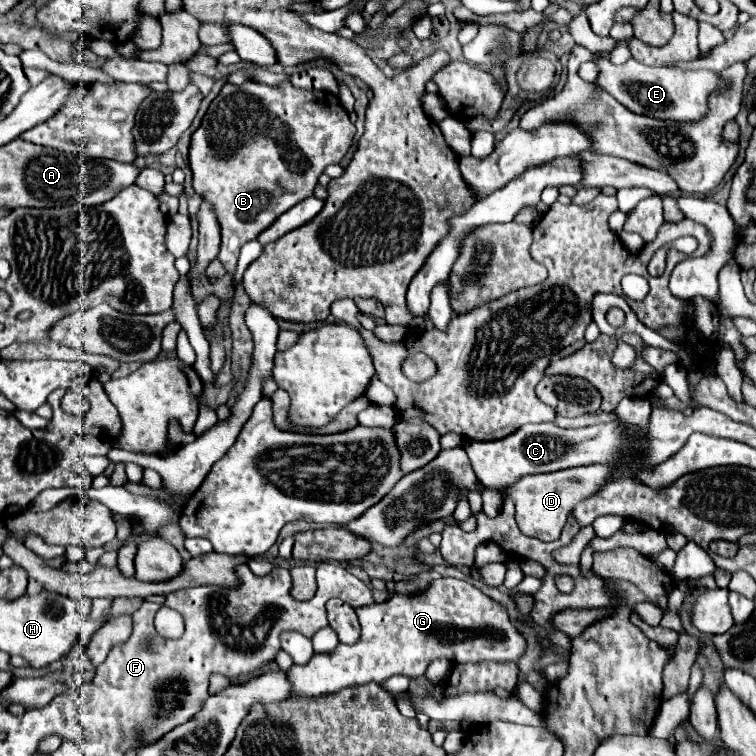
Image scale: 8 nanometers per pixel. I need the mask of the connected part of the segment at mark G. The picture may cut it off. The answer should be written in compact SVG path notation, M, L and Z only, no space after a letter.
M440 578L434 580L426 590L418 594L392 594L392 598L384 602L374 602L364 608L356 608L362 636L354 646L340 644L332 654L314 654L312 660L304 666L290 668L292 680L292 696L320 696L332 694L342 688L354 684L376 682L382 684L394 674L404 674L408 678L424 676L428 664L436 658L446 658L450 662L518 662L526 652L526 638L510 620L506 608L494 598L480 592L476 586L456 580L456 578Z

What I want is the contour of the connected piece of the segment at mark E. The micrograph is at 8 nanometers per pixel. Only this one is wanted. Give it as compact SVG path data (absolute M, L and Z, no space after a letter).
M598 52L594 58L594 64L600 70L596 84L636 114L654 116L660 120L698 120L708 110L708 94L722 84L714 72L704 70L682 72L680 68L652 68L632 58L622 66L614 66L610 62L610 54L612 52Z

